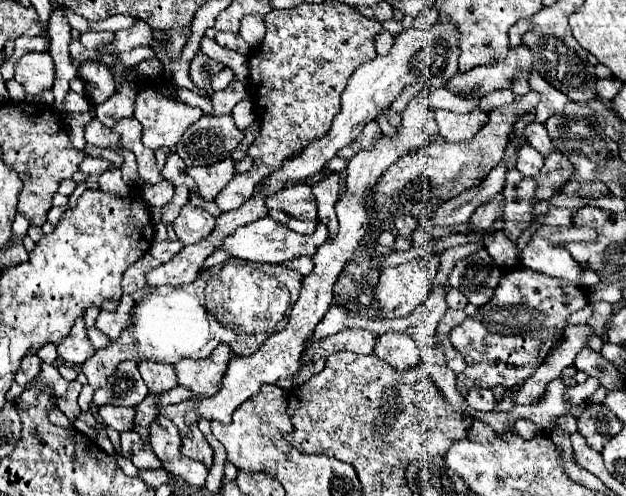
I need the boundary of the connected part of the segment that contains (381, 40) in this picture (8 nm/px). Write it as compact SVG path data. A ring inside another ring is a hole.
M381 32L377 38L375 38L375 50L377 52L387 52L390 50L394 42L393 36L389 32Z

